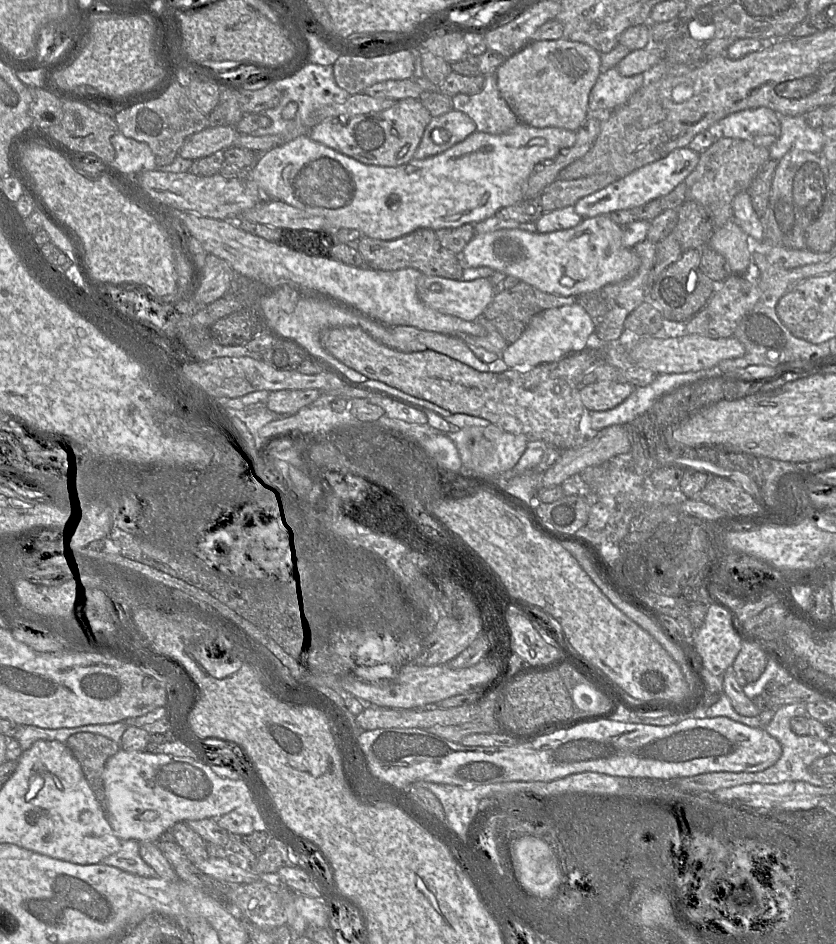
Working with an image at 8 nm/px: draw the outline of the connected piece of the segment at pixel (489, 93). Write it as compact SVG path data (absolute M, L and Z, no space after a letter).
M496 71L486 75L485 85L479 93L457 94L451 99L453 109L468 115L474 121L476 131L499 135L520 123L500 94Z

